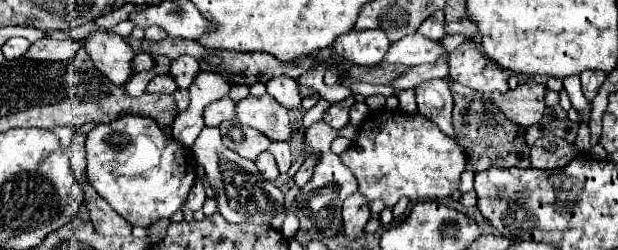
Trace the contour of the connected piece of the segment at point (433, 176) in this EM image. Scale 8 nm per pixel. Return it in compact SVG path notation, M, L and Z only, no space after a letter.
M387 109L369 113L365 121L375 121L375 125L361 127L355 141L341 155L345 167L357 177L359 193L365 199L381 199L385 207L393 207L401 197L407 197L411 203L433 201L451 195L459 187L467 157L451 137L433 125L433 121L419 113L405 115Z

